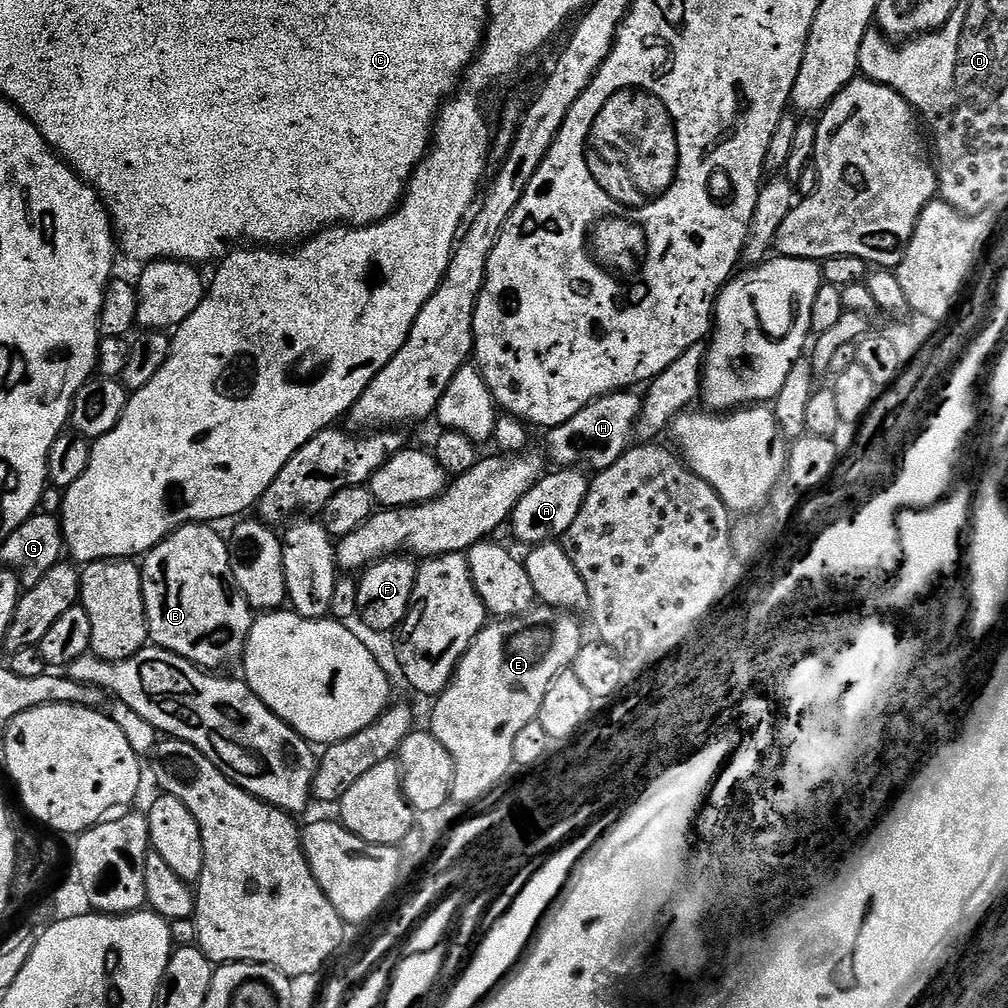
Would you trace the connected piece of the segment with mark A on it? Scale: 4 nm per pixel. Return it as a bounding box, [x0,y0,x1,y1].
[510,468,589,546]

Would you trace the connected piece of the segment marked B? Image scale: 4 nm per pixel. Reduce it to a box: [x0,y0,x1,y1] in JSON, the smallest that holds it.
[140,524,254,670]

